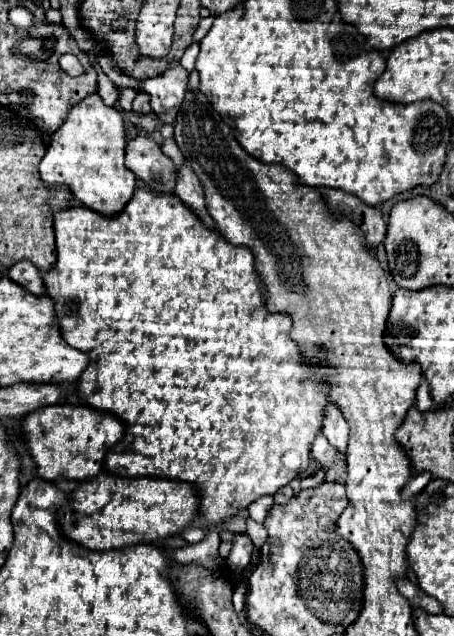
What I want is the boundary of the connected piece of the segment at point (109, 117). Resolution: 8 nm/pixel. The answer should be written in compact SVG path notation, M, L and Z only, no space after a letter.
M97 92L85 96L71 106L57 134L51 134L49 148L39 164L41 180L47 186L67 184L73 196L95 212L105 216L121 212L135 190L135 174L125 166L125 132L121 110L107 106Z

